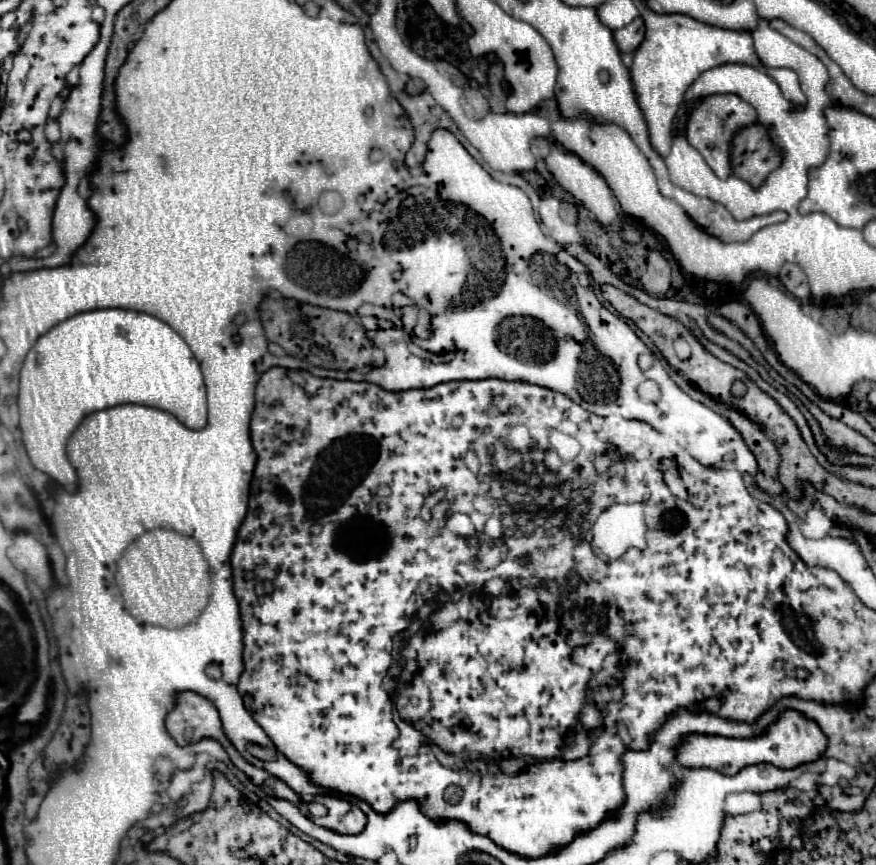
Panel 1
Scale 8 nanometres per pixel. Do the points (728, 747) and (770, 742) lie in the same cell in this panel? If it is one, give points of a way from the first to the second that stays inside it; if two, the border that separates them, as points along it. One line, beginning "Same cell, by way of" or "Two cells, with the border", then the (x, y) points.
Same cell, by way of (749, 748)

